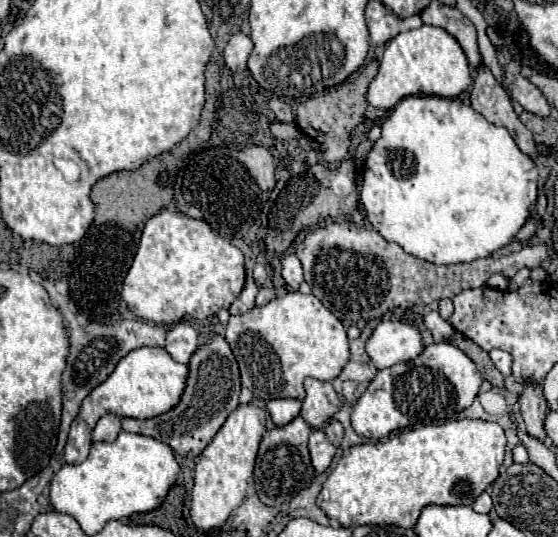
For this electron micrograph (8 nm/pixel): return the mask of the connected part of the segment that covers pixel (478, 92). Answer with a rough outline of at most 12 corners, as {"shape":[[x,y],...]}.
{"shape":[[484,66],[470,92],[470,106],[504,126],[530,158],[532,132],[512,110],[508,94]]}

